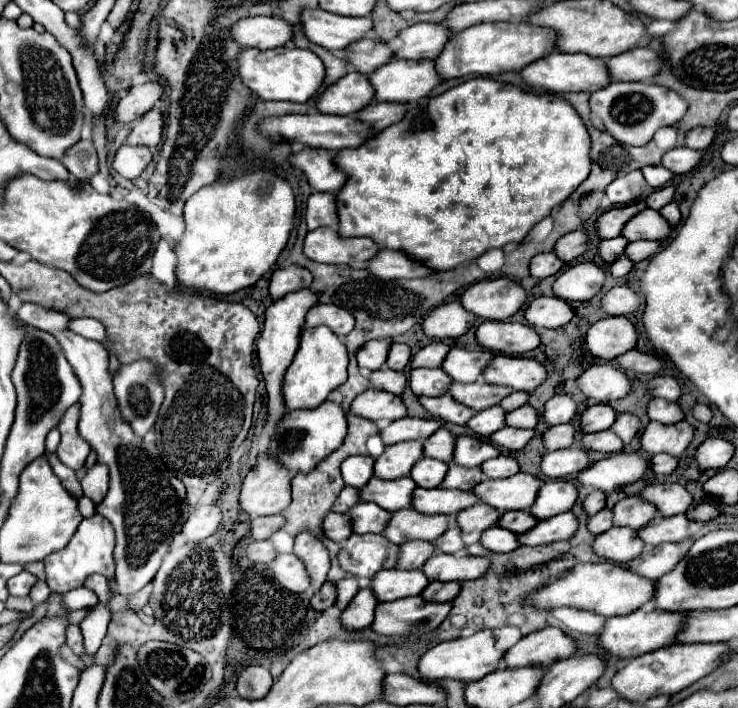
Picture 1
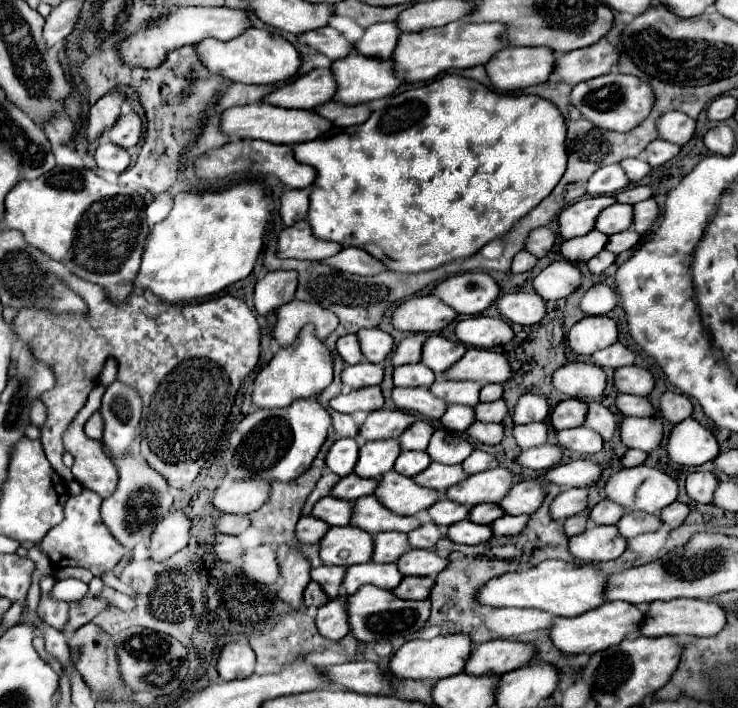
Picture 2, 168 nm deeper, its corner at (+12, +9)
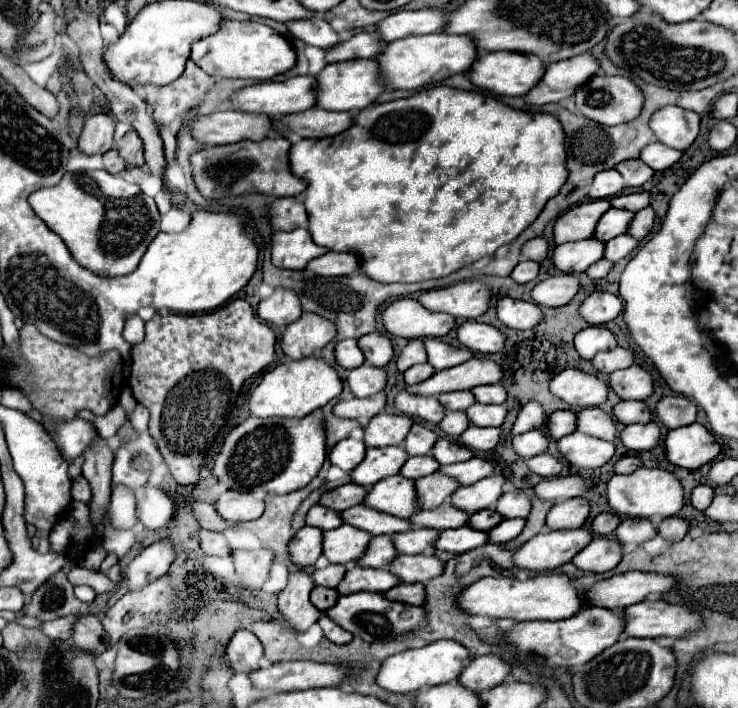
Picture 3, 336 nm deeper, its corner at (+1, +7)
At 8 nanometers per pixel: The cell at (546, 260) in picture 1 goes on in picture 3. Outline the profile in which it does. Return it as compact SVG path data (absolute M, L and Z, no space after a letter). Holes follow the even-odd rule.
M523 260L515 266L515 270L511 272L511 278L517 282L517 284L527 284L531 280L537 278L537 272L539 272L539 264L537 262L531 262L531 260Z

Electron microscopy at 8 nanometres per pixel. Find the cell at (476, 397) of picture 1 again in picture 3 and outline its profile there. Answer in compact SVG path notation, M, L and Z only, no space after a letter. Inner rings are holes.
M469 390L461 392L447 392L437 398L445 410L467 410L471 404L475 404L475 396Z

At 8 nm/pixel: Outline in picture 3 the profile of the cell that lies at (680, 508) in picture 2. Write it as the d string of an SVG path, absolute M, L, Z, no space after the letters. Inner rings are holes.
M679 516L665 518L657 526L657 534L663 536L667 542L679 542L687 534L687 530L689 530L687 522L683 518L679 518Z

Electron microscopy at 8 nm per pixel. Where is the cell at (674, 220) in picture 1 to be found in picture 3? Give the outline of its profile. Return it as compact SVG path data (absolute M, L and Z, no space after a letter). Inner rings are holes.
M647 206L647 208L639 210L639 212L635 212L635 216L633 216L631 226L627 228L627 232L629 232L633 238L643 240L643 238L649 234L649 230L653 228L653 220L655 220L655 212L653 212L651 206Z

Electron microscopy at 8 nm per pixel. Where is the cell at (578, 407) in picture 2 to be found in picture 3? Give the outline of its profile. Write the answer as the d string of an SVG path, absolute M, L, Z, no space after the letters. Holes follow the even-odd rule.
M559 410L559 412L553 412L547 420L547 430L551 434L553 440L557 438L563 438L571 432L575 432L575 412L573 410Z

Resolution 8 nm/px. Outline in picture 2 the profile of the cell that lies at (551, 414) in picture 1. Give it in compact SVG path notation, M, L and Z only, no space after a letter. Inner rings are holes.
M524 394L518 400L512 418L516 424L528 424L528 422L542 422L548 418L548 414L550 414L550 406L546 398L538 394Z

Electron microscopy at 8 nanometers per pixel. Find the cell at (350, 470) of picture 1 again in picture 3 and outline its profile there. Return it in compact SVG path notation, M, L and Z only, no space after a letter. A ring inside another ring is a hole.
M345 438L329 450L331 464L339 466L345 472L353 470L363 458L365 458L365 444L361 440L353 440L353 438Z

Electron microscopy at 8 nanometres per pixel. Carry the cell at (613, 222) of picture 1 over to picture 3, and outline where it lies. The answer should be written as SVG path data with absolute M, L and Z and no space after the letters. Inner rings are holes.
M587 200L567 210L567 214L561 214L553 226L555 244L591 238L599 218L605 214L609 206L611 206L609 200Z

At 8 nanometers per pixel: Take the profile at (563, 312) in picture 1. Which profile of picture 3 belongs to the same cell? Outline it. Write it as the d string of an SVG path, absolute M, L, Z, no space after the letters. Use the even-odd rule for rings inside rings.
M501 298L495 306L497 318L507 326L515 330L529 330L539 324L541 310L533 302L513 300L513 298Z

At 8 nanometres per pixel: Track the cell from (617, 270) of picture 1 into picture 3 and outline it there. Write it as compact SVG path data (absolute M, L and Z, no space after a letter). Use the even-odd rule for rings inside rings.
M601 258L599 262L595 262L595 264L591 264L589 268L587 268L587 276L589 278L593 278L593 280L599 280L599 278L605 278L607 276L607 272L611 270L611 266L613 266L613 262L609 262L609 260L605 260L605 258Z

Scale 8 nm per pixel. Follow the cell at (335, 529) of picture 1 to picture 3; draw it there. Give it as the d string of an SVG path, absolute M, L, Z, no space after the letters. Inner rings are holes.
M303 526L287 546L291 562L297 564L299 568L313 566L321 556L321 542L323 542L323 532L319 528Z

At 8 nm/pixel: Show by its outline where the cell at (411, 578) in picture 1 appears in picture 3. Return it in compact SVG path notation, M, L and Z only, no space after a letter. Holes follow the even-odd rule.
M349 568L343 582L337 586L339 594L353 594L353 592L387 592L389 588L397 586L399 578L395 578L389 570L381 568Z

